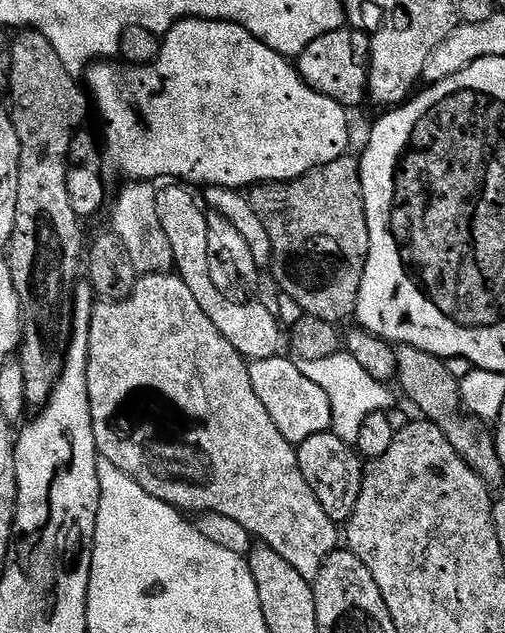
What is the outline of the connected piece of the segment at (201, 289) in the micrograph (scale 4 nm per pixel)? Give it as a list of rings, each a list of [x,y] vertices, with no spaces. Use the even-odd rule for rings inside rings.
[[[167,184],[164,186],[167,187],[164,190],[160,189],[157,193],[157,216],[161,216],[161,228],[165,228],[165,236],[169,236],[169,244],[173,248],[173,256],[175,257],[175,270],[179,277],[185,280],[189,292],[193,292],[197,304],[201,304],[201,309],[204,310],[205,316],[209,316],[209,320],[213,320],[217,332],[221,332],[221,336],[225,336],[225,340],[229,340],[229,344],[233,344],[233,348],[237,348],[241,357],[251,362],[276,357],[280,353],[279,322],[275,319],[274,312],[269,307],[262,306],[259,300],[245,303],[234,302],[221,296],[221,292],[217,292],[217,288],[209,276],[209,232],[207,231],[207,214],[204,207],[200,205],[197,198],[197,203],[195,203],[194,196],[190,194],[192,191],[186,185]]]

